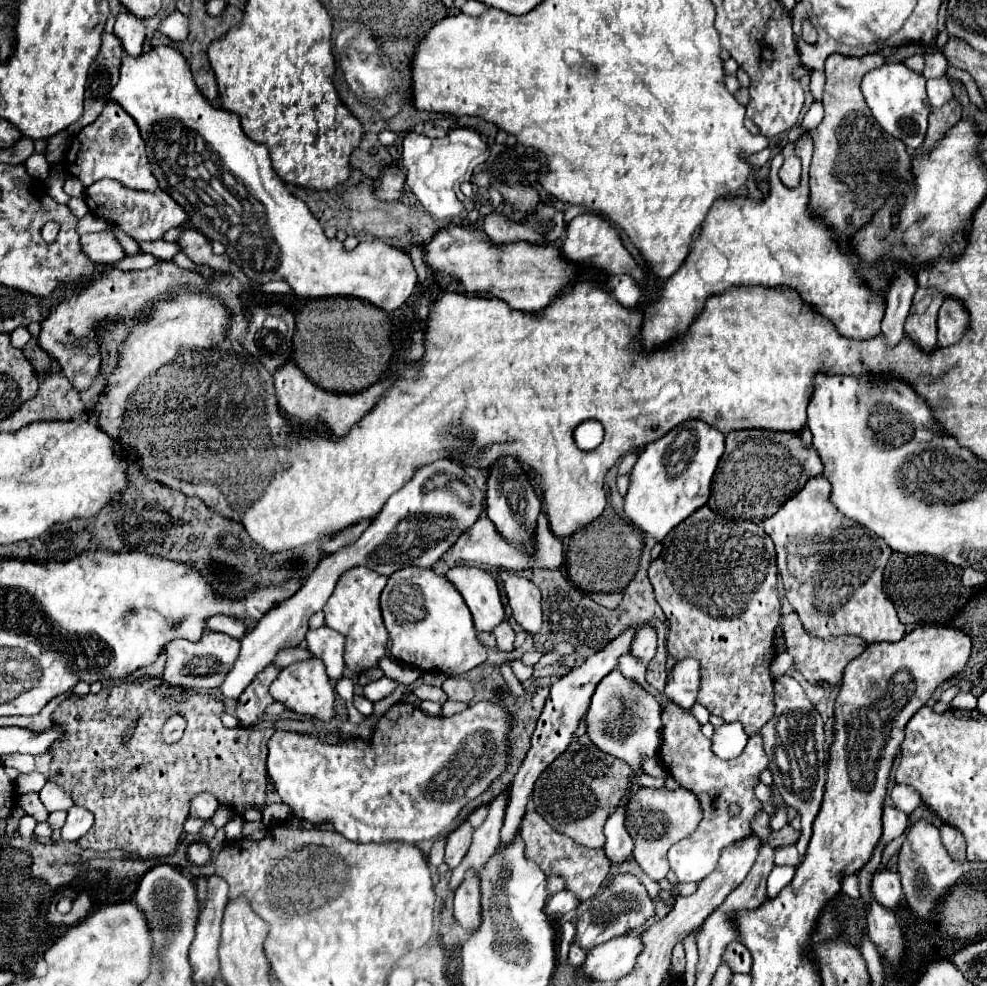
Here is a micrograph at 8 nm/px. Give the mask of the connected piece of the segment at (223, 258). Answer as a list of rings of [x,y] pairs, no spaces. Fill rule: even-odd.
[[[187,227],[183,233],[181,233],[181,239],[179,239],[179,245],[183,249],[183,253],[195,261],[195,263],[205,263],[209,267],[213,267],[215,271],[219,273],[227,273],[229,271],[229,265],[231,265],[231,259],[223,253],[223,255],[215,255],[211,251],[211,241],[205,239],[205,235],[201,235],[201,231],[193,229],[193,227]]]

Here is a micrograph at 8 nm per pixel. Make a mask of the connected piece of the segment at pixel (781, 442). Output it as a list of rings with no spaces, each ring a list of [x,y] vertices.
[[[741,429],[731,431],[725,437],[725,453],[715,471],[707,507],[727,519],[763,523],[777,513],[787,499],[797,495],[811,477],[821,475],[823,471],[817,451],[803,445],[797,431],[771,433],[765,429]]]

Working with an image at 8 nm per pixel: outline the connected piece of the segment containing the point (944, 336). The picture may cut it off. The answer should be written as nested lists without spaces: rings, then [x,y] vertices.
[[[945,297],[937,319],[937,345],[947,347],[961,341],[969,331],[969,321],[971,317],[965,305],[955,297]]]

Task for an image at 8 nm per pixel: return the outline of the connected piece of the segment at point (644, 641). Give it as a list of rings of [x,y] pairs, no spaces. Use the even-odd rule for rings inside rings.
[[[647,621],[645,625],[641,625],[635,631],[633,655],[641,657],[645,663],[649,663],[653,659],[653,655],[655,655],[655,649],[657,649],[657,629]]]

